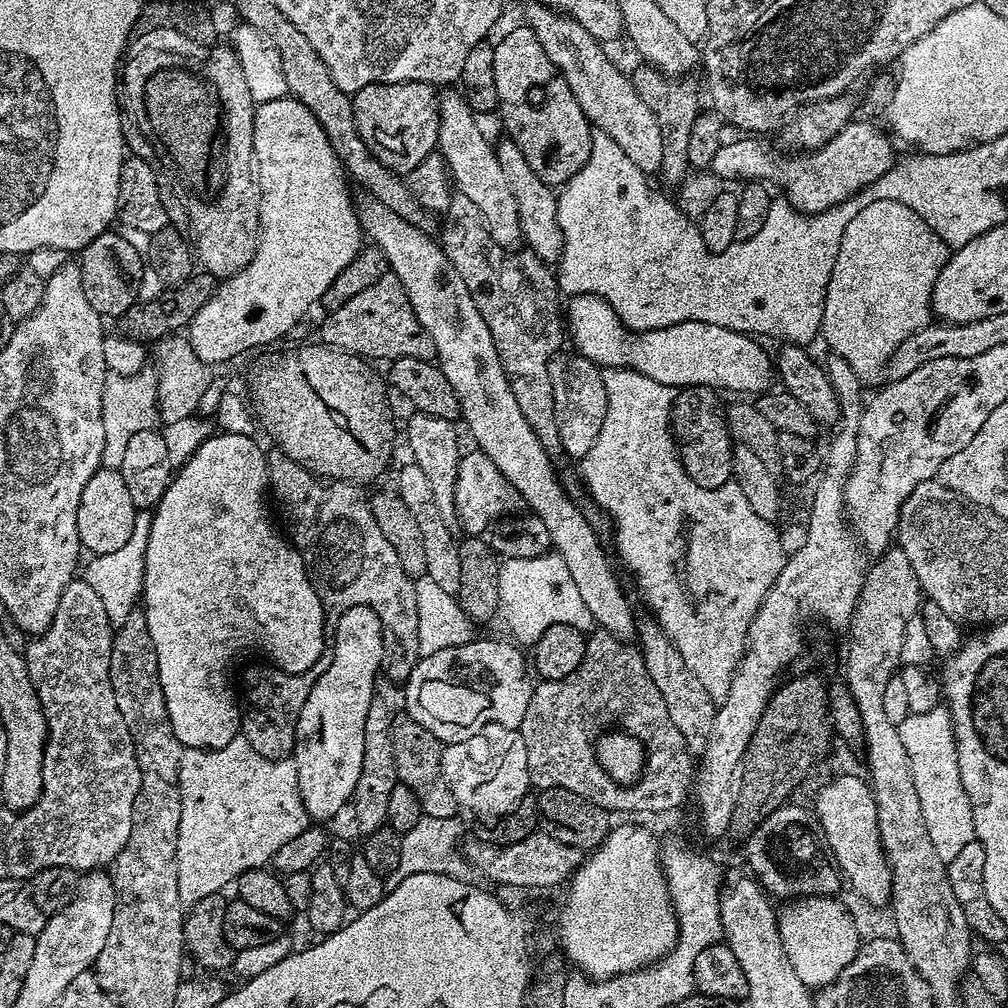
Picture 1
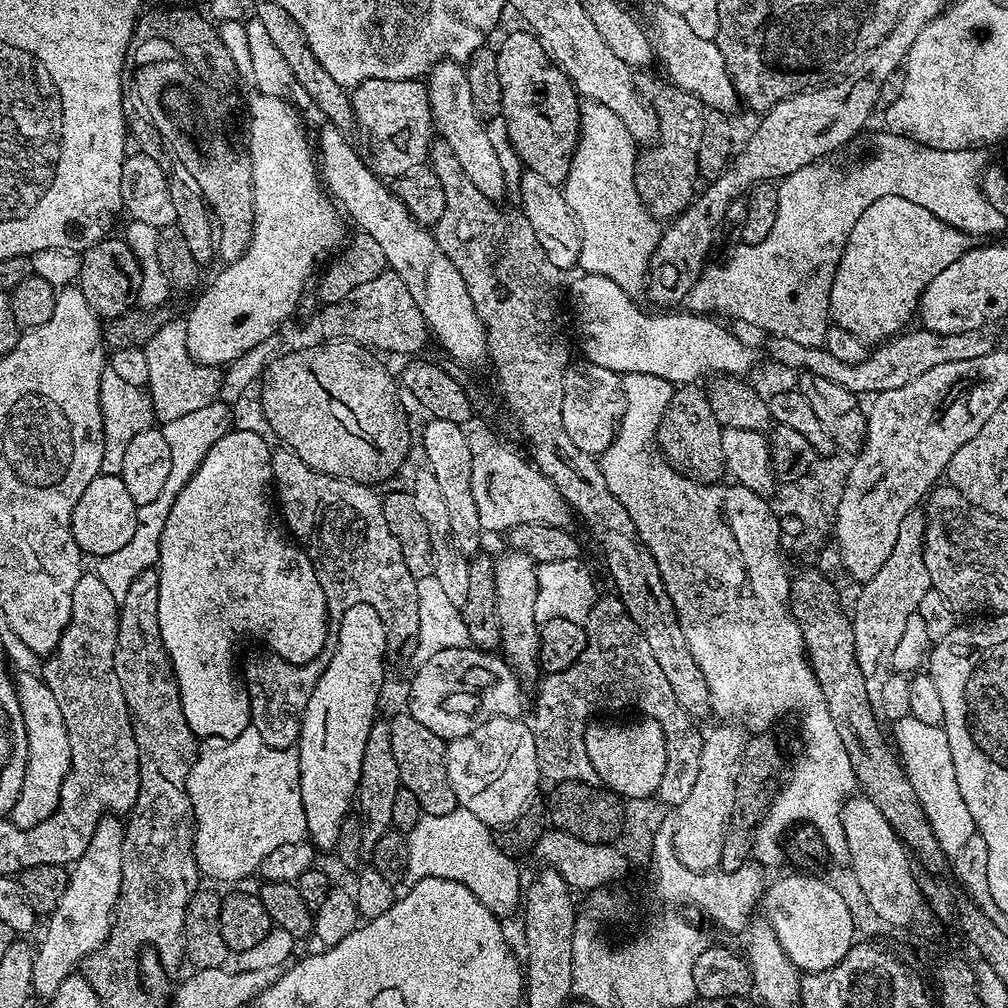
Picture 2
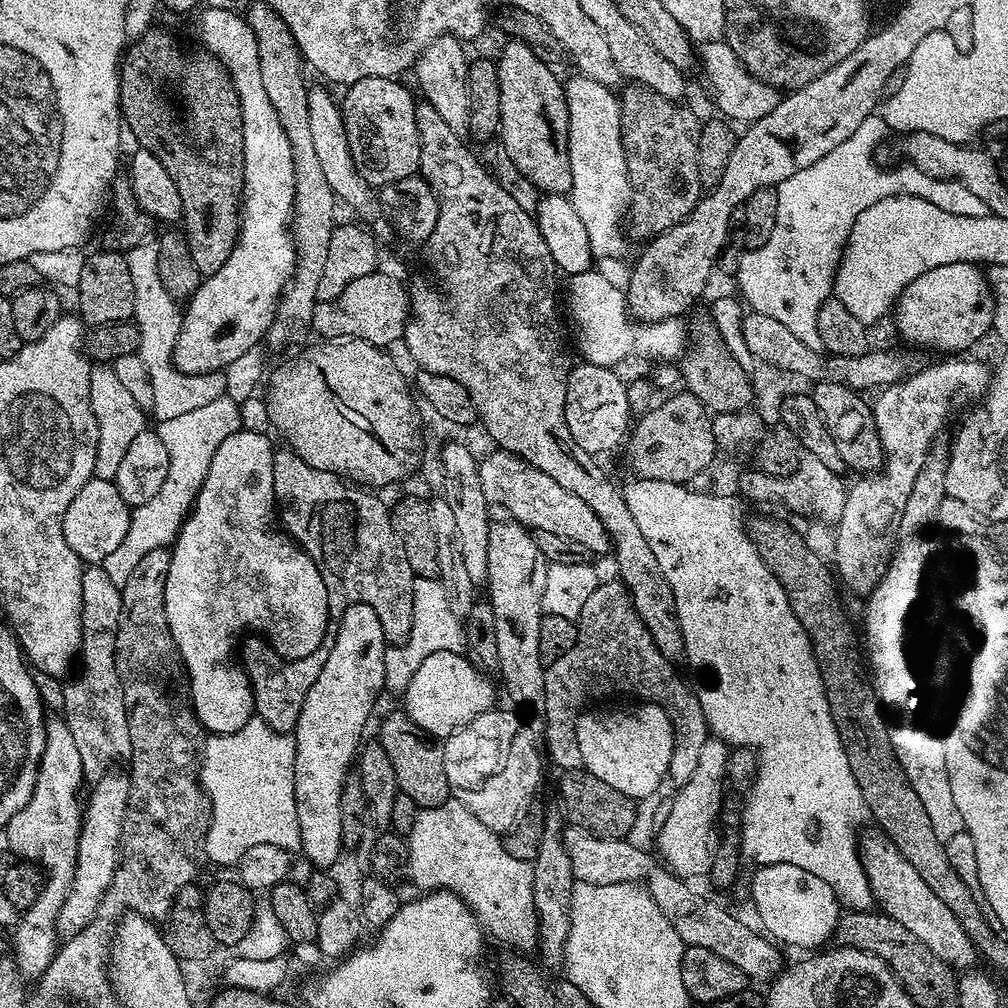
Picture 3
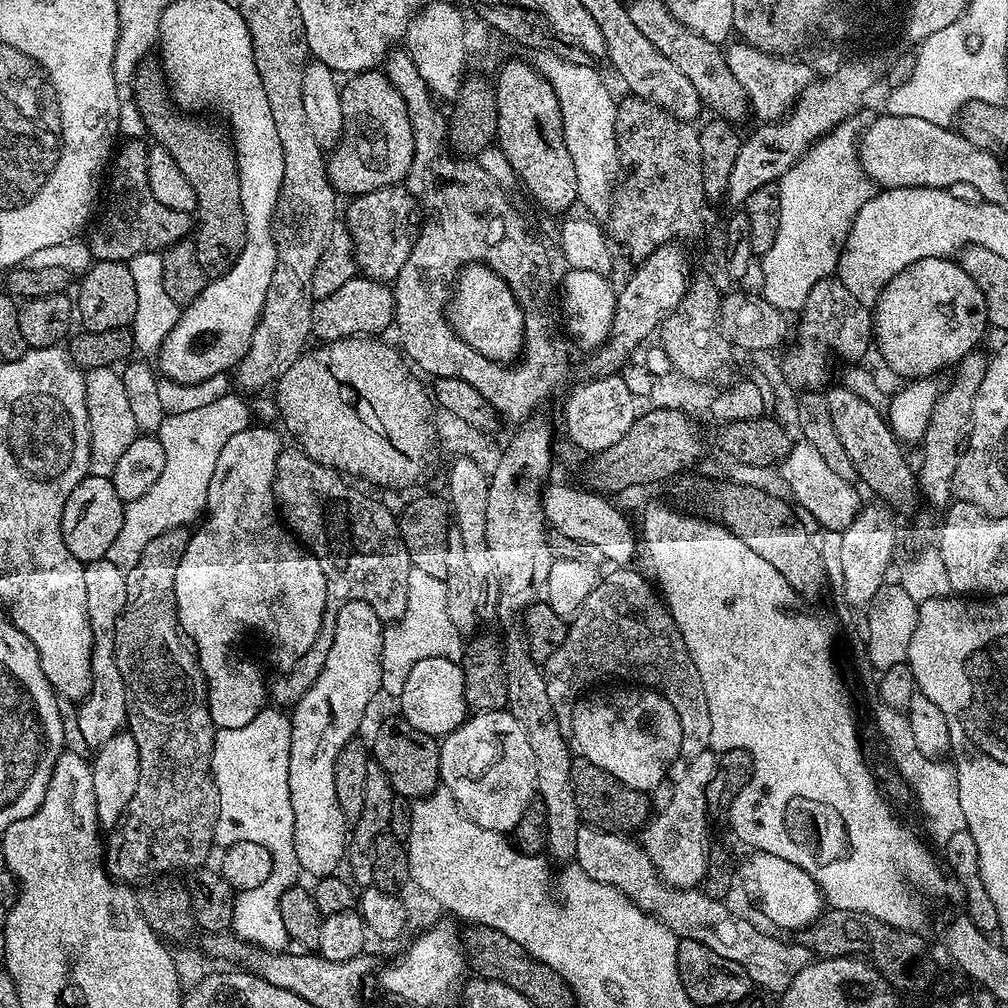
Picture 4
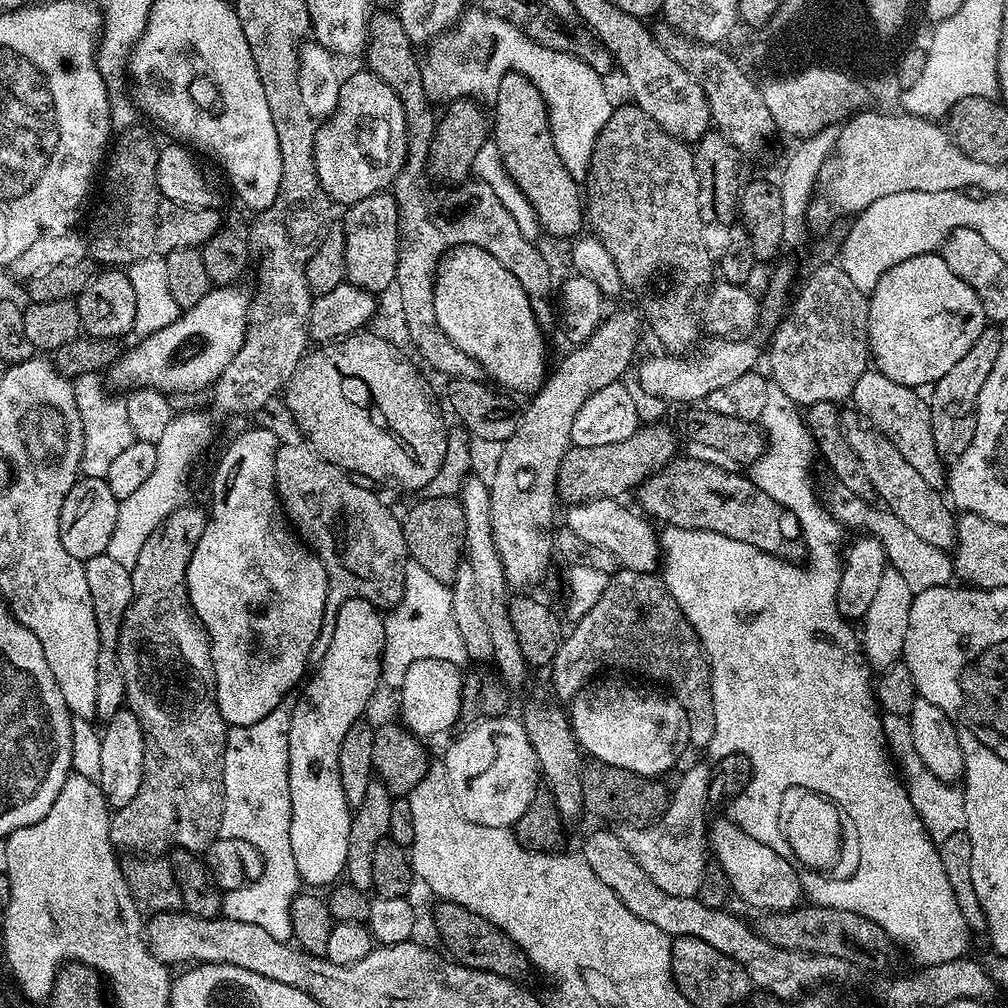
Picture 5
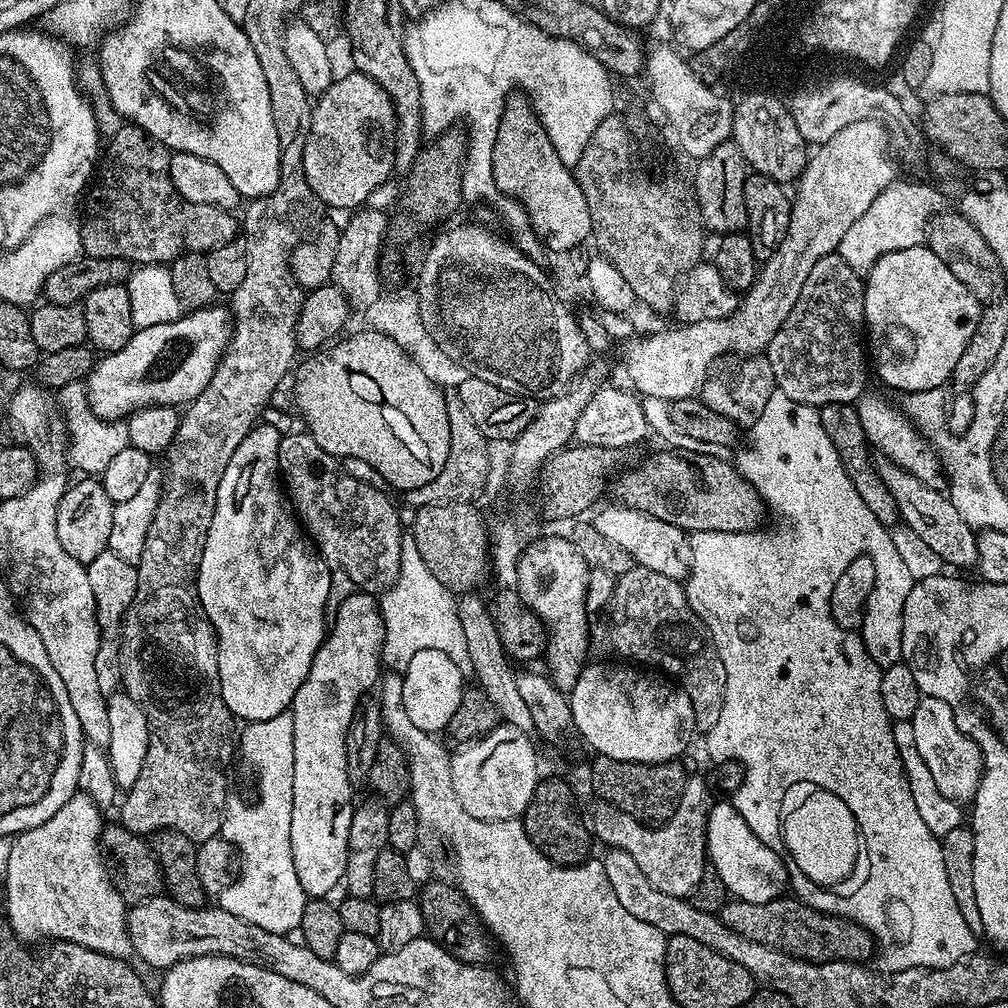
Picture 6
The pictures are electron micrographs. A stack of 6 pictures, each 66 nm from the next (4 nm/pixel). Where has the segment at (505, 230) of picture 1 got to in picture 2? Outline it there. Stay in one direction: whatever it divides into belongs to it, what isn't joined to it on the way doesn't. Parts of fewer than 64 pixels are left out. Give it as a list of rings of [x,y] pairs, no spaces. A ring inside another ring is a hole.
[[[439,60],[426,77],[428,101],[432,111],[432,123],[439,139],[450,146],[462,174],[474,182],[474,186],[487,200],[500,202],[504,196],[504,164],[496,153],[492,136],[483,128],[478,110],[474,110],[474,97],[470,94],[470,82],[466,82],[464,64],[455,60]]]

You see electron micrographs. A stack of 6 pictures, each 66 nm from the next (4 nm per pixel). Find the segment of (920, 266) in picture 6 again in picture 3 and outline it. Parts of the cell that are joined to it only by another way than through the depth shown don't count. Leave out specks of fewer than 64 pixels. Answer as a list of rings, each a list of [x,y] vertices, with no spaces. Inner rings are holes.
[[[959,260],[946,266],[926,270],[902,290],[894,305],[896,328],[905,345],[936,354],[964,354],[987,332],[993,331],[994,298],[988,277],[975,268],[975,263]]]

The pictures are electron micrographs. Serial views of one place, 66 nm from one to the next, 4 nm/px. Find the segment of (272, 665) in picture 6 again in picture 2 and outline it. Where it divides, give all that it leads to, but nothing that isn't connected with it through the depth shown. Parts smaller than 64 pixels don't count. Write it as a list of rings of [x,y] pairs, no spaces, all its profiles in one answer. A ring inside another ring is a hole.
[[[236,428],[218,438],[214,446],[202,458],[202,466],[182,486],[174,506],[170,506],[170,514],[164,523],[164,529],[160,535],[160,558],[158,561],[158,630],[162,646],[168,655],[168,661],[172,664],[172,674],[176,679],[176,686],[180,691],[180,706],[182,714],[192,735],[197,738],[205,736],[208,742],[223,742],[238,738],[238,734],[249,731],[252,715],[248,709],[248,698],[242,687],[241,681],[232,673],[232,643],[239,636],[257,636],[265,644],[269,653],[280,657],[286,664],[305,664],[310,662],[322,650],[326,642],[326,634],[330,630],[330,621],[328,619],[328,607],[326,598],[322,594],[322,586],[318,586],[318,574],[314,574],[314,566],[310,558],[299,544],[293,542],[286,535],[285,529],[278,523],[274,515],[274,504],[270,499],[270,489],[272,483],[272,454],[273,449],[268,448],[269,441],[265,437],[254,434],[250,430]]]

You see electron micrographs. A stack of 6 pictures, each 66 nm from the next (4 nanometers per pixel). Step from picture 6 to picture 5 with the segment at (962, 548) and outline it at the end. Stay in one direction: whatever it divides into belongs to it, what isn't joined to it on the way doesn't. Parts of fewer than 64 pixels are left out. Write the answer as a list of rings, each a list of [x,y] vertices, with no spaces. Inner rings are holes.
[[[852,408],[841,411],[840,424],[843,434],[855,457],[862,465],[863,473],[872,486],[873,493],[880,496],[885,509],[897,516],[923,542],[942,549],[951,549],[956,543],[956,516],[941,491],[932,488],[920,473],[902,457],[887,436],[865,424]]]

